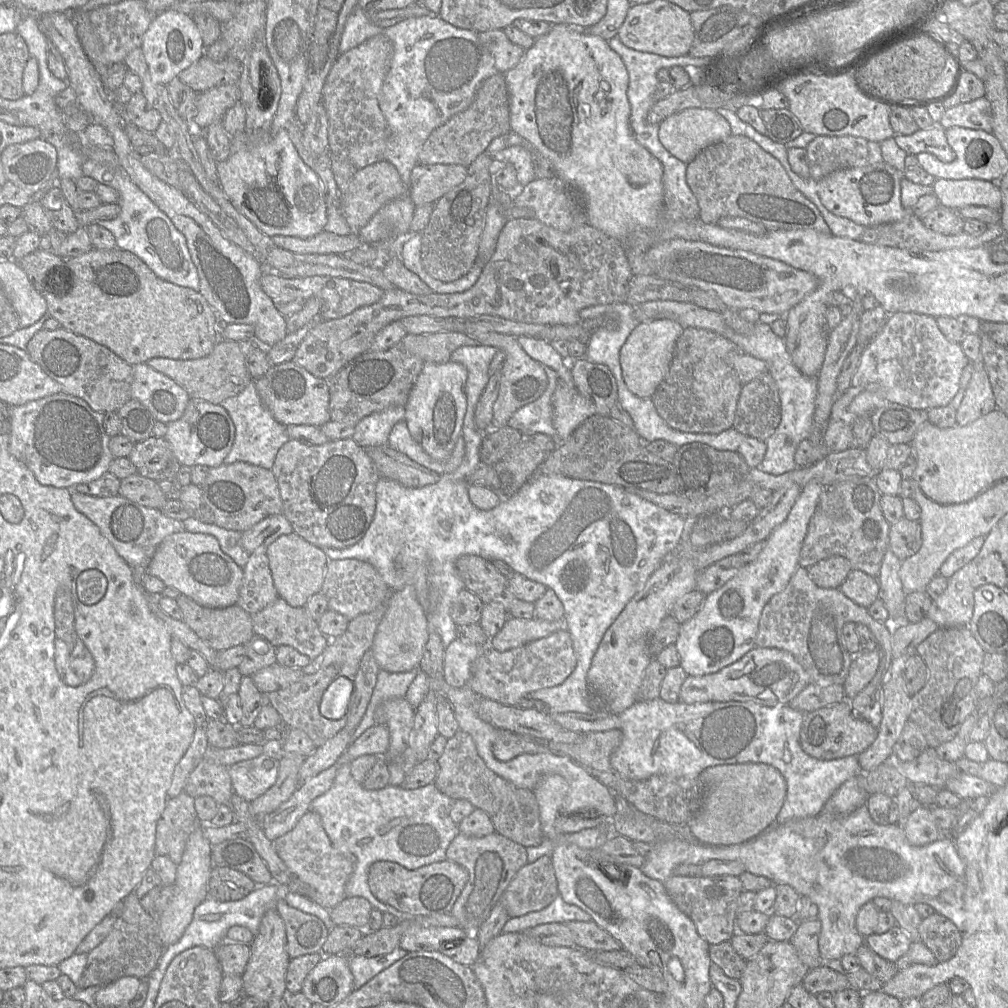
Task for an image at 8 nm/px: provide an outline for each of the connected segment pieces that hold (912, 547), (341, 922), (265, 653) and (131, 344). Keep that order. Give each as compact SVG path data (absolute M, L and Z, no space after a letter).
M903 517L890 525L889 548L900 561L914 555L921 545L922 531L919 521Z
M363 897L345 898L330 909L330 916L336 926L352 926L366 929L373 909L370 902Z
M255 635L245 644L246 654L238 669L242 676L252 676L260 669L277 662L276 647L265 637Z
M93 248L87 253L67 259L64 265L57 266L54 269L58 269L60 267L69 271L70 286L66 290L66 292L57 293L59 291L57 279L51 284L49 290L41 293L46 300L47 312L49 313L50 317L55 318L60 323L62 328L65 328L77 335L84 336L102 346L107 347L109 350L111 350L113 353L115 353L130 365L146 363L150 359L156 357L175 360L190 360L202 358L211 353L215 345L220 340L219 331L222 324L220 324L215 311L199 291L195 291L187 287L178 286L159 278L138 256L129 251L118 248L113 250L98 250Z

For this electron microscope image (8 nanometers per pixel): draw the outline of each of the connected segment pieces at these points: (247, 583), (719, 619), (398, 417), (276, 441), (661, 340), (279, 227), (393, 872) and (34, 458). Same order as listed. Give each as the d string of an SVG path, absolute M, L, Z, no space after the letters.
M266 553L250 554L243 570L237 605L252 615L274 602L279 596Z
M815 481L804 486L788 517L765 540L758 557L745 564L722 587L706 595L700 610L681 624L675 645L680 657L680 666L687 675L703 676L716 673L756 647L762 610L775 594L785 589L799 566L800 551L809 522L819 509L819 499L824 488Z
M393 406L374 412L359 421L351 438L360 446L386 445L393 426L405 419L405 406Z
M254 382L238 395L225 399L220 405L228 412L235 426L235 440L223 463L229 465L235 462L246 462L271 469L278 450L289 440L287 426L277 422L262 404Z
M670 319L640 322L620 350L620 364L628 389L638 397L651 398L666 376L674 356L676 342L684 328Z
M286 129L280 130L274 136L271 136L271 134L268 133L258 138L250 138L247 136L246 133L243 133L231 137L230 155L225 161L217 163L217 174L218 174L218 182L221 186L221 189L226 195L226 197L229 199L231 204L240 214L246 217L257 229L259 229L265 235L270 237L274 237L276 235L283 235L283 236L296 236L300 238L309 238L324 231L324 227L328 221L328 217L327 217L327 204L321 180L319 176L315 173L315 171L308 165L306 165L305 162L302 160L296 147L291 141L288 131Z
M446 859L416 870L408 870L395 862L376 861L368 873L368 886L374 897L407 916L449 914L468 880L464 867Z
M63 392L11 407L9 452L22 462L42 485L73 490L78 484L99 479L108 472L114 459L109 449L111 437L104 429L103 415L93 410L83 399Z

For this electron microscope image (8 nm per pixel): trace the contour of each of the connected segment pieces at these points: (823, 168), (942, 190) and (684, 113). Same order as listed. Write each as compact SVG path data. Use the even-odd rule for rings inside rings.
M817 135L806 151L810 177L816 181L838 169L883 162L878 142L855 136Z
M937 178L932 188L939 204L952 209L959 209L967 205L977 205L1000 211L1002 206L998 182L976 178Z
M687 108L666 117L659 123L658 137L665 148L684 163L690 163L710 144L732 135L729 122L717 111L709 108Z

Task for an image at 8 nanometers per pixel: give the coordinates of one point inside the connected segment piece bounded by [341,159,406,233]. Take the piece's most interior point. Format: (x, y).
(372, 187)

